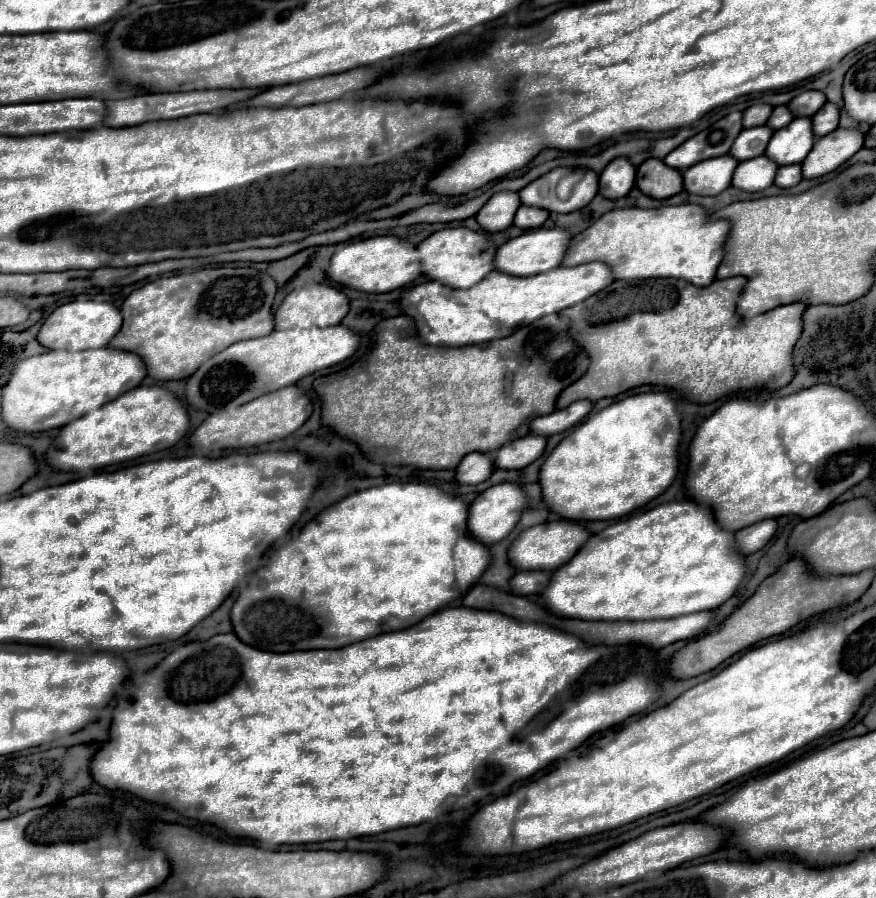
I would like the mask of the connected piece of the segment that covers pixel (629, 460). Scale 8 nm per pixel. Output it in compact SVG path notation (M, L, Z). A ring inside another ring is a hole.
M654 391L626 397L590 415L568 437L564 437L540 467L542 501L568 521L608 521L620 519L662 495L678 475L680 415L668 393Z

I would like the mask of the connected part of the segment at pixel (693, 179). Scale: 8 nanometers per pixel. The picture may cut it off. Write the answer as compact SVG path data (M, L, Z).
M730 155L700 161L700 165L682 171L684 189L692 195L718 195L730 187L736 165L738 163Z

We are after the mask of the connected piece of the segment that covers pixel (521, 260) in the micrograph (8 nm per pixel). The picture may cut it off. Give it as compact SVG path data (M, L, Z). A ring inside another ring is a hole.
M562 229L526 231L520 237L514 237L514 239L506 241L504 245L500 245L500 249L496 249L496 271L506 273L506 275L514 275L514 277L530 277L530 275L550 271L562 263L564 253L570 245L570 239L572 237Z

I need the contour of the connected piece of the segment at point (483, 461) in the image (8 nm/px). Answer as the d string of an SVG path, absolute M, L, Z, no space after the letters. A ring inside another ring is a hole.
M468 453L456 467L456 481L464 485L478 485L494 471L492 459L484 453Z

